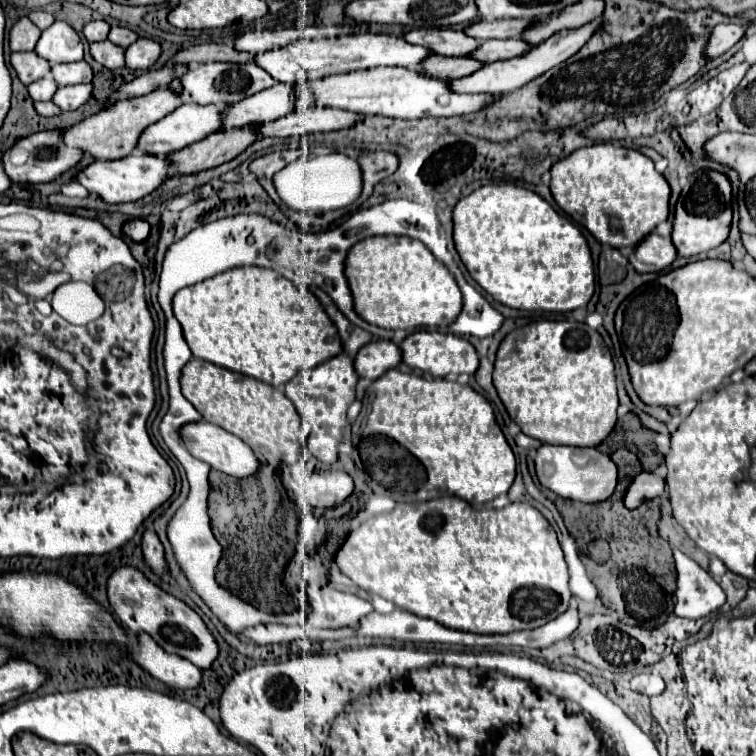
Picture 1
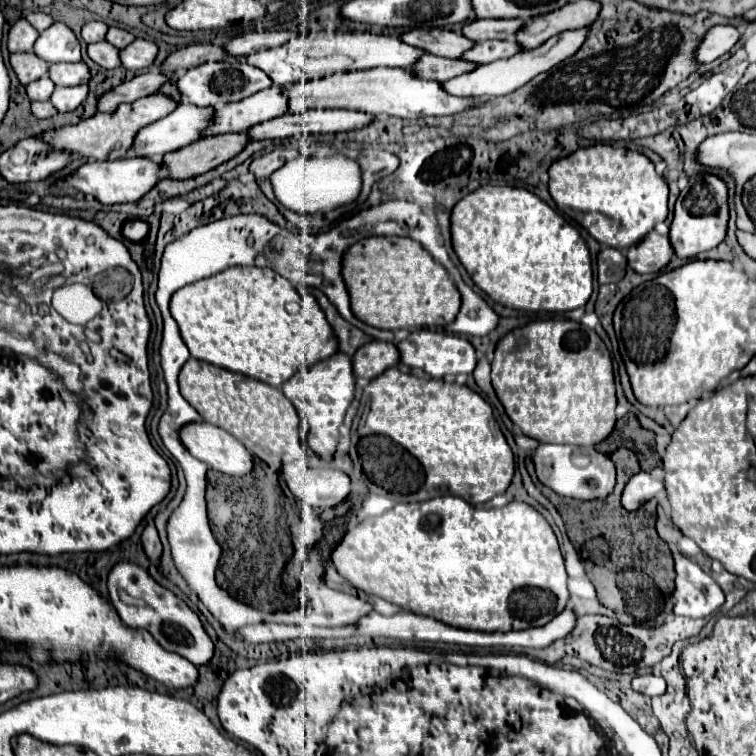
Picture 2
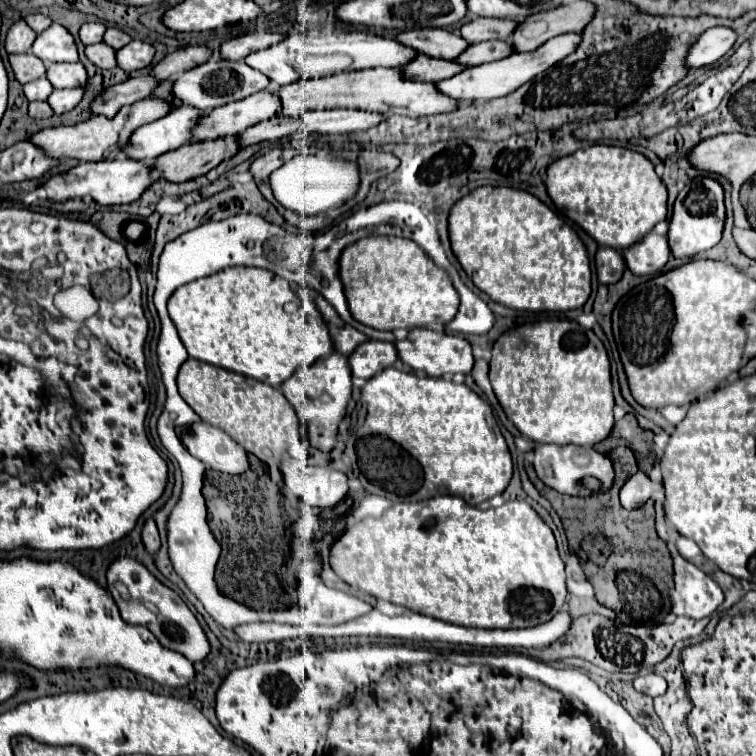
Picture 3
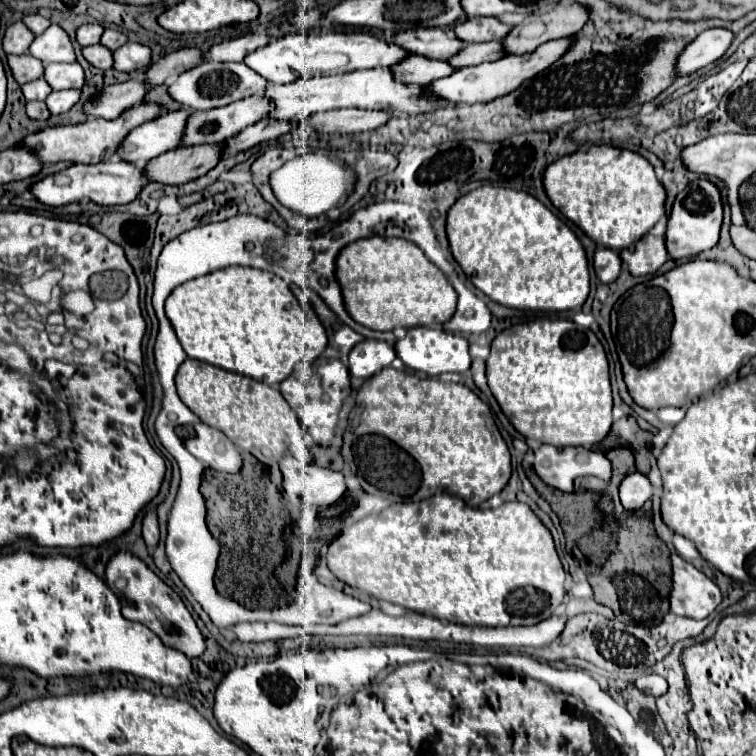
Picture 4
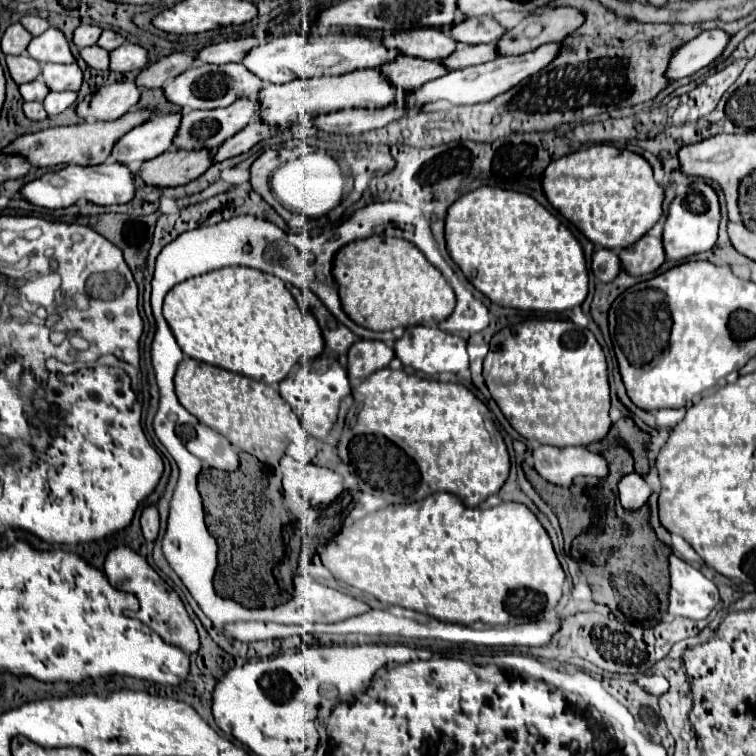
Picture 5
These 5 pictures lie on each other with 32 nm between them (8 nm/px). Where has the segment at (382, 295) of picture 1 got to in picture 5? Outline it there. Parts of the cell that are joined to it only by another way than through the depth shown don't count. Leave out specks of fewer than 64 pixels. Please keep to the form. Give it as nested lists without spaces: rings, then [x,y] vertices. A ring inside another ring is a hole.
[[[370,236],[350,242],[336,252],[332,260],[332,276],[338,286],[342,310],[358,326],[366,326],[374,332],[392,330],[396,326],[440,324],[452,314],[456,304],[454,292],[440,270],[404,238]]]

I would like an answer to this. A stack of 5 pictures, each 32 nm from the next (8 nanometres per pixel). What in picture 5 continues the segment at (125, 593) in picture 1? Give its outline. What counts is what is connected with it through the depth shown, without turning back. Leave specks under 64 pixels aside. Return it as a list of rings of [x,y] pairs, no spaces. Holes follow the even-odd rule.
[[[116,546],[106,554],[104,572],[106,572],[110,584],[114,584],[116,588],[122,588],[122,590],[132,592],[132,594],[136,592],[136,596],[140,600],[140,610],[130,612],[128,614],[130,618],[144,620],[144,624],[150,626],[154,632],[158,632],[168,644],[174,644],[174,646],[186,650],[188,654],[198,652],[198,648],[200,648],[198,632],[196,632],[196,626],[190,620],[188,612],[184,610],[180,596],[158,576],[158,572],[146,562],[144,556],[140,556],[138,552],[134,552],[128,546]]]

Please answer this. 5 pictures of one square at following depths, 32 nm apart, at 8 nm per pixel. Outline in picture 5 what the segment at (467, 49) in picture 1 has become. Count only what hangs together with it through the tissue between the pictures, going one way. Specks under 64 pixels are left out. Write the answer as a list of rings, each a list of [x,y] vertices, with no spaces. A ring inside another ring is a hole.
[[[414,28],[396,32],[382,40],[386,48],[396,48],[402,56],[422,60],[444,60],[456,48],[456,42],[438,28]]]

